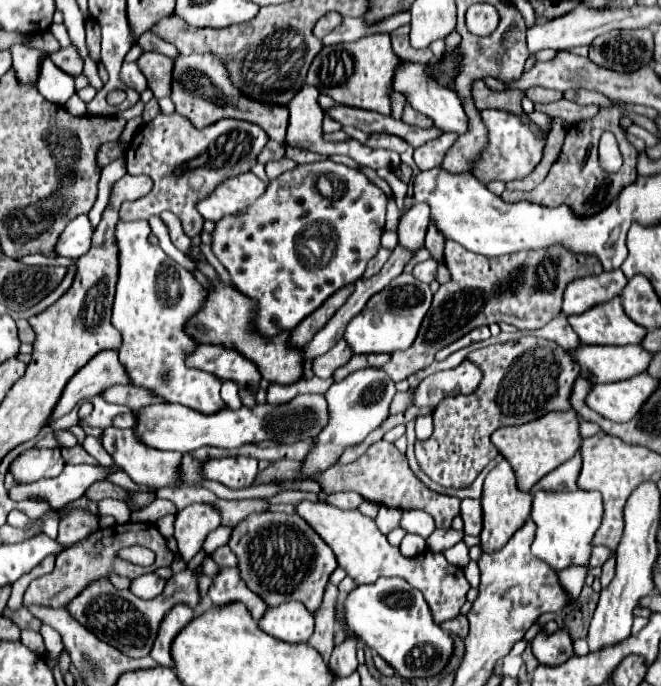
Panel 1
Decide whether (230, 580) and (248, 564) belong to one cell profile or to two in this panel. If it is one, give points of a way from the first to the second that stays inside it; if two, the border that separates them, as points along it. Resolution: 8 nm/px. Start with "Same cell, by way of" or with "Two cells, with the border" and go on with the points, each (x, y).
Two cells, with the border (238, 567), (245, 584), (255, 594), (263, 598), (268, 607)

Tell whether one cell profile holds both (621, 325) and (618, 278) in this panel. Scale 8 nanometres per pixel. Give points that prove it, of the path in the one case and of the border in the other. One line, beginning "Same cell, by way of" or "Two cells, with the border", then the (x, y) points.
Two cells, with the border (568, 317), (583, 314), (583, 312), (590, 310), (592, 307), (620, 297)

